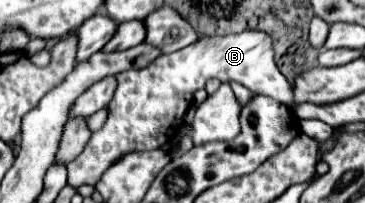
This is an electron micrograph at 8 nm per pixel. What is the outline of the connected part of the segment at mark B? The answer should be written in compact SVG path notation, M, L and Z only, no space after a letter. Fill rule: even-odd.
M246 30L230 36L198 36L198 40L172 54L162 54L146 68L118 74L118 88L110 102L106 124L92 134L86 148L72 160L68 168L68 184L96 184L102 174L122 156L142 150L156 150L166 144L172 132L184 124L184 116L192 106L196 90L204 88L210 78L222 82L236 80L256 94L270 96L280 104L290 104L292 84L282 76L274 62L272 38L262 30Z

